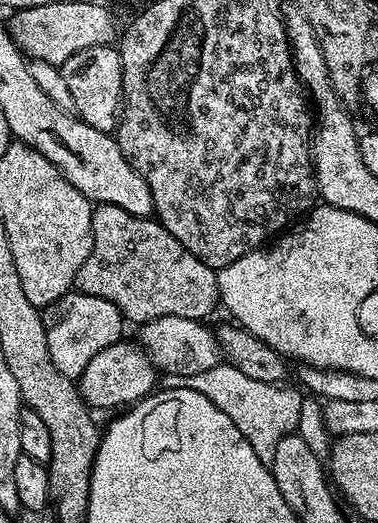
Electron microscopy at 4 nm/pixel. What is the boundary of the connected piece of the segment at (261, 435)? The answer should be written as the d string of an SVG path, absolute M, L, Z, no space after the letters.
M230 364L214 366L209 368L209 372L197 372L197 376L186 378L185 384L193 392L201 392L201 396L213 400L213 404L217 404L233 424L237 424L237 432L249 440L253 452L257 452L257 460L265 464L273 460L277 440L296 433L304 395L298 389L290 390L290 385L264 384L262 380L245 376L245 372L237 372L237 368Z

